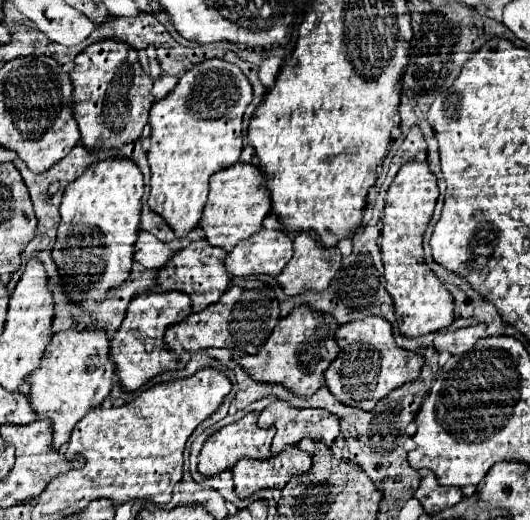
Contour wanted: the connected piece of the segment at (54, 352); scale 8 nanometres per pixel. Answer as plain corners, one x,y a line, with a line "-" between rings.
95,325
85,327
79,331
71,327
69,331
55,333
49,341
39,369
31,373
31,393
29,401
31,407
37,411
39,419
49,417
53,421
53,447
59,449
63,443
69,441
73,427
85,417
85,413
101,405
103,399
109,395
115,377
115,363
109,349
109,339
103,329
95,329

